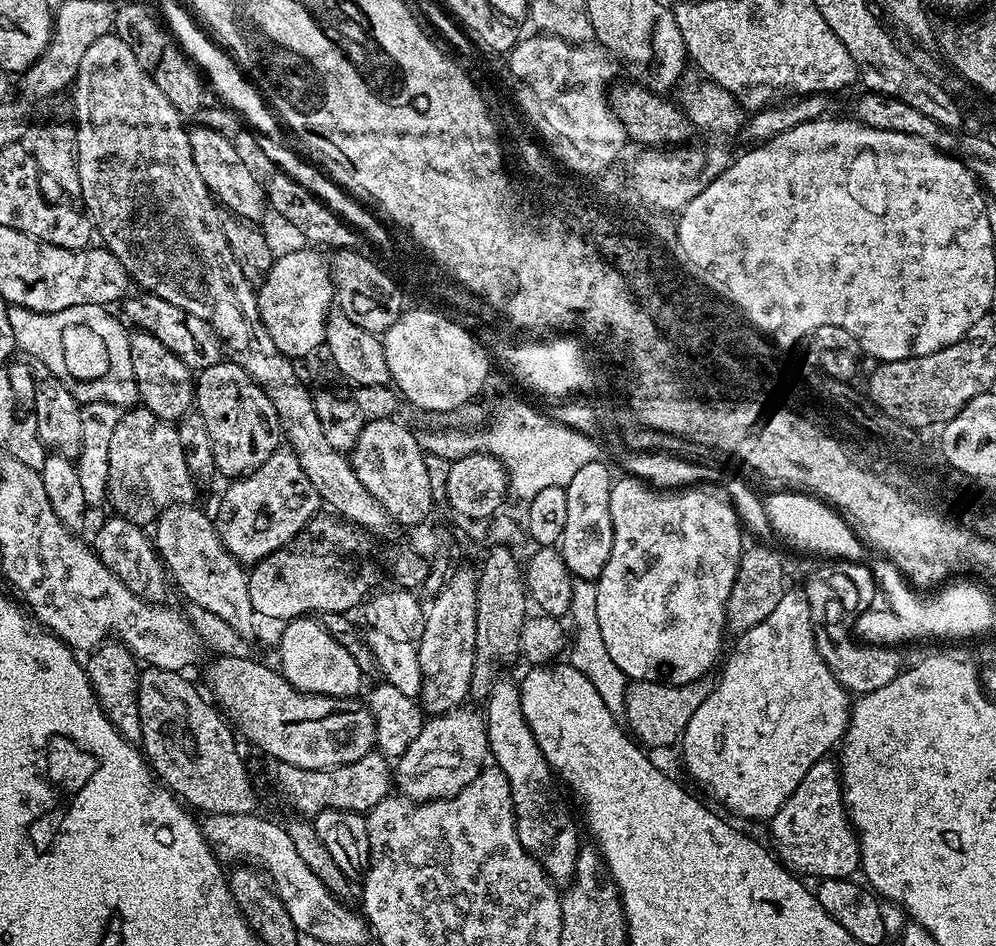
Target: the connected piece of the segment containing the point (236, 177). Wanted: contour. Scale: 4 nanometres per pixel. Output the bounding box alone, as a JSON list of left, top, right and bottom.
[188,126,266,222]

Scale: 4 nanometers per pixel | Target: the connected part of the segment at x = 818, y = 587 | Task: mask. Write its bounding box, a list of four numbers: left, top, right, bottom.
[802,563,902,696]

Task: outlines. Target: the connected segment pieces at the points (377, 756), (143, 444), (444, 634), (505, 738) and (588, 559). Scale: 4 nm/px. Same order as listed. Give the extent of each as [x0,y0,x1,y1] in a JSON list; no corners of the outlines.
[[276,750,394,818],[107,407,198,526],[416,567,477,717],[484,672,580,886],[558,459,614,582]]

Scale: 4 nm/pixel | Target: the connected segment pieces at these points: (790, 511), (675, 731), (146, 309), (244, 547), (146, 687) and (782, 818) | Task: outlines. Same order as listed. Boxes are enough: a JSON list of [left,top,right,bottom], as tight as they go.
[[763,490,868,562],[623,678,714,749],[122,291,222,370],[214,446,322,566],[138,666,258,813],[770,758,860,880]]

